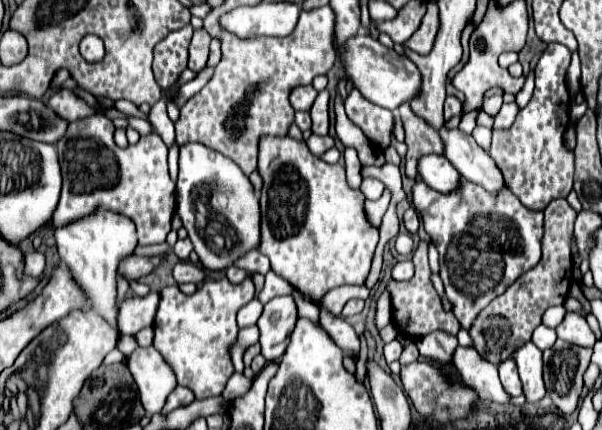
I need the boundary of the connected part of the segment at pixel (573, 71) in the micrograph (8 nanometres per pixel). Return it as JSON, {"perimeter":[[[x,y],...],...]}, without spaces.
{"perimeter":[[[578,54],[572,56],[572,64],[568,68],[568,76],[570,76],[570,92],[576,94],[578,88],[580,88],[580,60],[578,60]]]}

